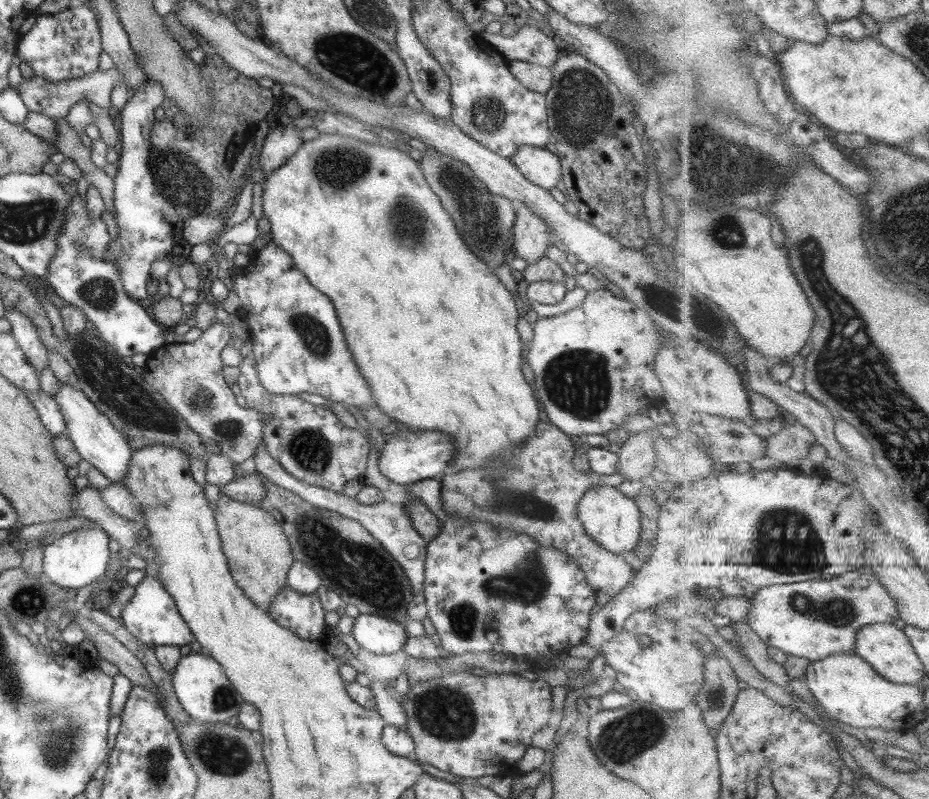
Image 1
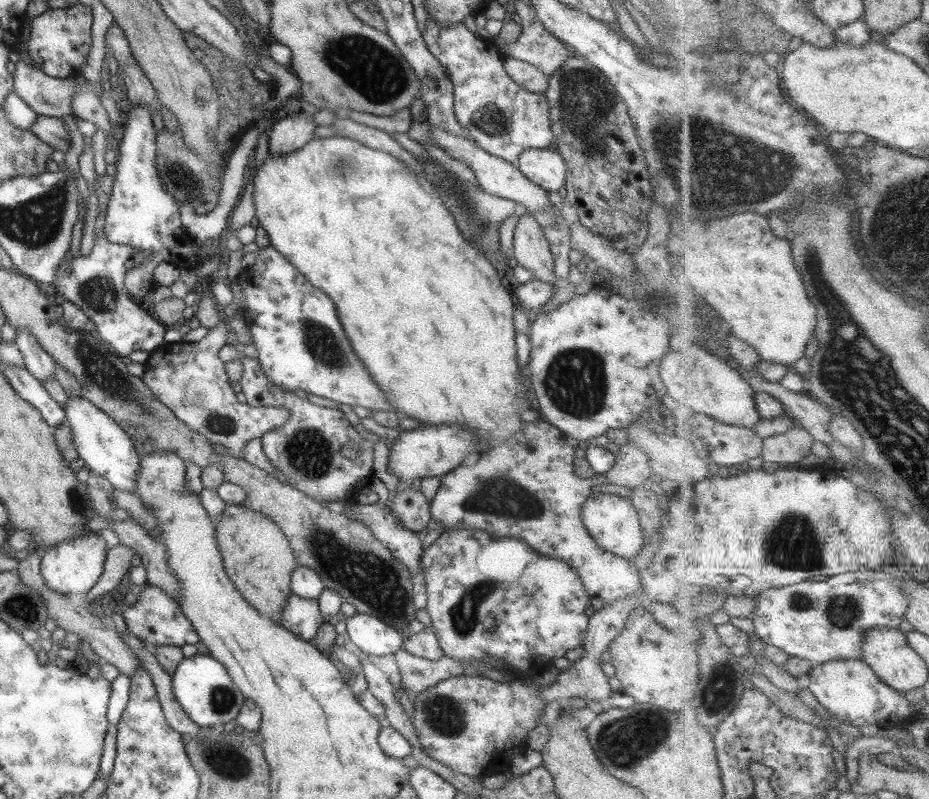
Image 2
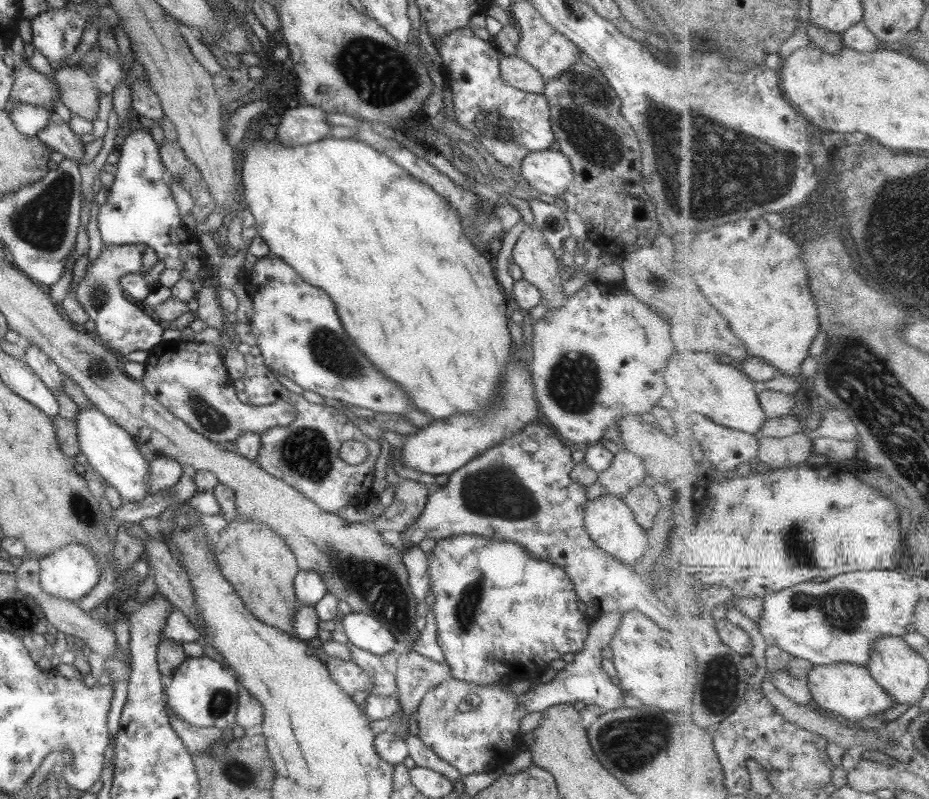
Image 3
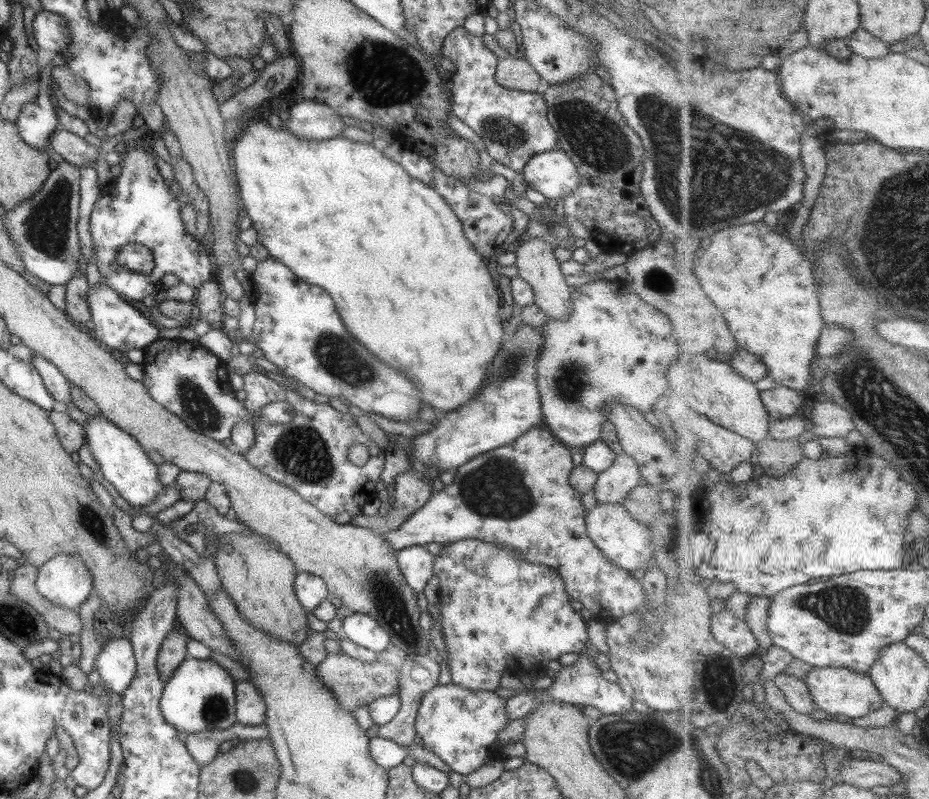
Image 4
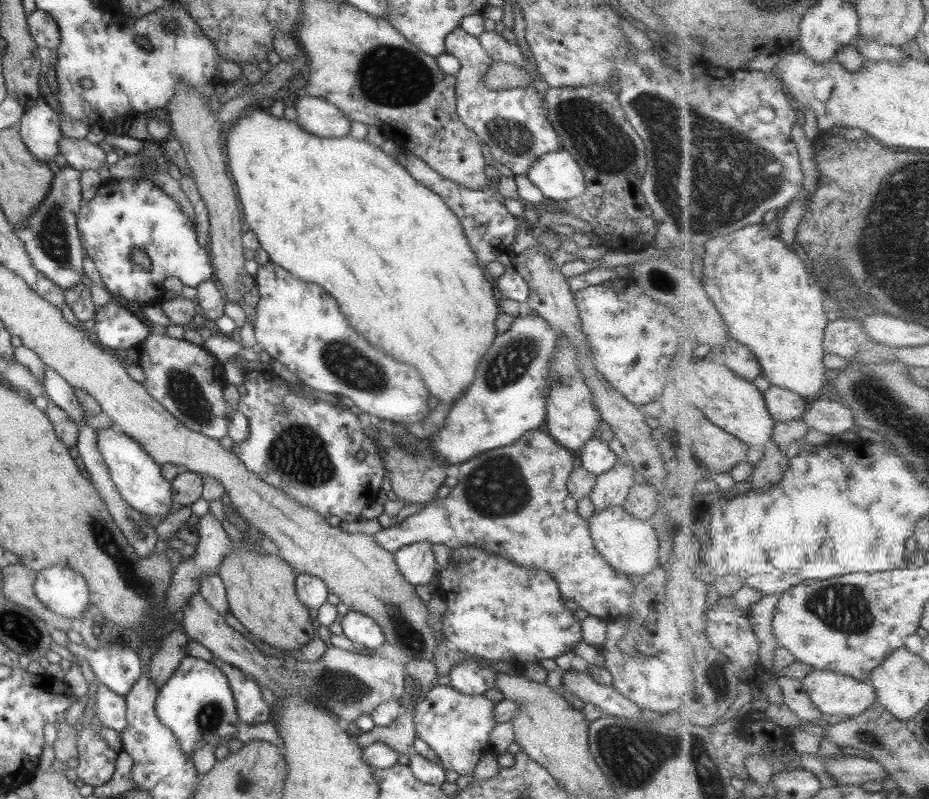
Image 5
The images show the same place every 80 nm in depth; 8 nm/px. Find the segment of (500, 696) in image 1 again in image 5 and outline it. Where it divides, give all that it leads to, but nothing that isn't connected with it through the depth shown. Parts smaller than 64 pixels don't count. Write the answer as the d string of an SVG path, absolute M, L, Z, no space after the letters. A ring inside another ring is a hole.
M435 684L412 702L416 738L421 739L435 753L443 769L453 770L458 776L471 775L479 757L491 752L488 737L496 724L492 715L493 707L494 703L483 694L467 695L456 692L449 685Z

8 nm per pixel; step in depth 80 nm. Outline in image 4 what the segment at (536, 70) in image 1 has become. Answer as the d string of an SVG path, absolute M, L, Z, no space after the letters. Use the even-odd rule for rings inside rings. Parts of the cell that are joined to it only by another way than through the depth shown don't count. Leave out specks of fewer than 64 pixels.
M522 58L498 59L494 81L503 88L521 92L539 92L543 88L540 76Z

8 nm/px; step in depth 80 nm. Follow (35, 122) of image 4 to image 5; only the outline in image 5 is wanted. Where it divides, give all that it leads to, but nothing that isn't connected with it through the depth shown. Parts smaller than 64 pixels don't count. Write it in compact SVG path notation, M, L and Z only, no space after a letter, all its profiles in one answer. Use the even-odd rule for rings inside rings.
M42 95L35 104L19 115L16 125L19 137L35 159L47 164L58 154L61 132L57 112L47 105Z

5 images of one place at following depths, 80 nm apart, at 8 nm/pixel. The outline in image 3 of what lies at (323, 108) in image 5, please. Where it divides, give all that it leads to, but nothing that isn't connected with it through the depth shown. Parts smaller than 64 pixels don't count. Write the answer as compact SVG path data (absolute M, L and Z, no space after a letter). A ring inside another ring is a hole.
M307 104L287 109L276 125L277 144L293 148L328 137L331 126L325 121L325 115L324 110Z

